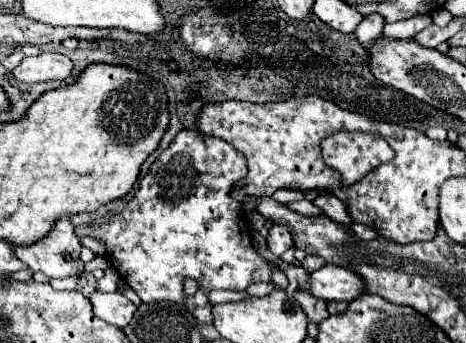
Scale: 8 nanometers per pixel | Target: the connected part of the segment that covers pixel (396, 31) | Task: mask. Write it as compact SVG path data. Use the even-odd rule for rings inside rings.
M414 16L410 20L402 20L402 22L394 22L394 24L386 24L384 26L384 36L390 38L398 38L398 40L410 40L414 34L418 34L418 30L426 28L432 24L432 18L426 16Z

